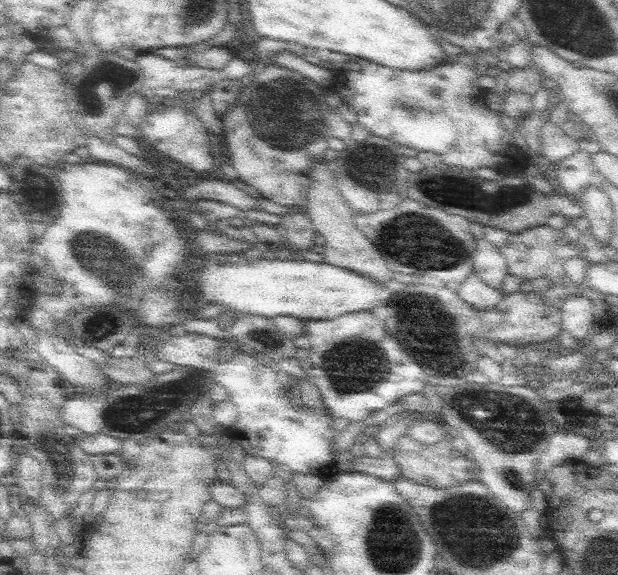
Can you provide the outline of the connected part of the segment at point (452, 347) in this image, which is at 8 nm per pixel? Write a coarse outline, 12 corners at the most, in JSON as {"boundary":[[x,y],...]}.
{"boundary":[[449,287],[393,292],[385,323],[428,382],[470,378],[473,339],[524,347],[562,330],[535,291],[477,311]]}

